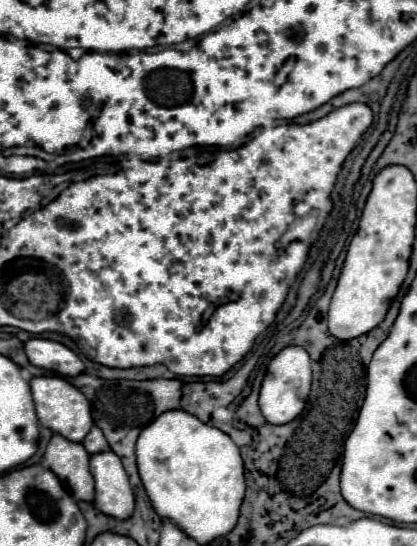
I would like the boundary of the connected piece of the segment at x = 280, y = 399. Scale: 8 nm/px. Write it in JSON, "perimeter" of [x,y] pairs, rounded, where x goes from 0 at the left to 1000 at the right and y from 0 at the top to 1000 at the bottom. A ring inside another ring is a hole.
{"perimeter":[[[681,636],[643,668],[628,712],[624,712],[624,753],[652,778],[695,775],[715,764],[734,742],[748,705],[748,676],[743,654],[724,636]]]}

